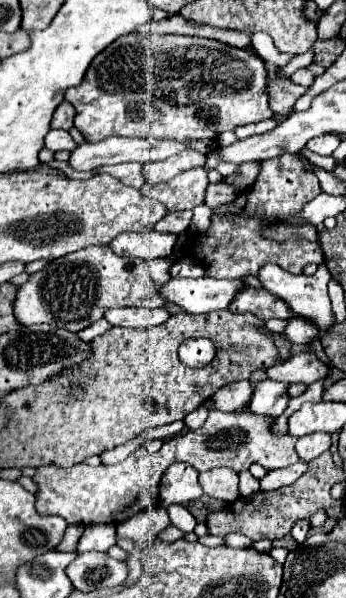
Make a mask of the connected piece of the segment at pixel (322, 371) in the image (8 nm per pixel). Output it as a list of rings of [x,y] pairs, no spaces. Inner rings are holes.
[[[304,352],[268,368],[266,376],[270,380],[286,384],[312,384],[328,376],[328,366],[322,364],[312,352]]]

